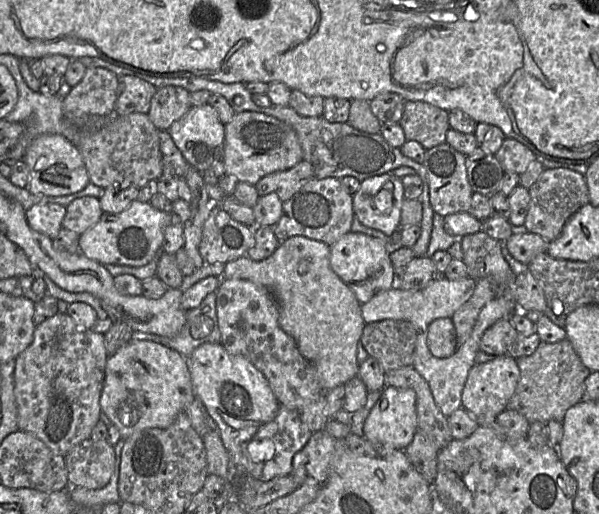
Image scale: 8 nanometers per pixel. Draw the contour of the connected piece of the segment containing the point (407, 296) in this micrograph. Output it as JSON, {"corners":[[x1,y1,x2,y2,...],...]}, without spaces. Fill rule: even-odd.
{"corners":[[436,276,426,287,416,291,403,290,394,285,361,304,366,324,395,319,409,321,416,327,417,342,412,366,428,382,435,403,447,417,462,407,462,392,469,371,475,364,475,356,480,350,483,333,498,320,510,318,516,310,516,302,499,295,499,288,492,278,475,280,469,276,459,280],[447,317,452,319,455,327,457,349,450,357,438,358,430,352,427,345,427,330,433,321]]}

